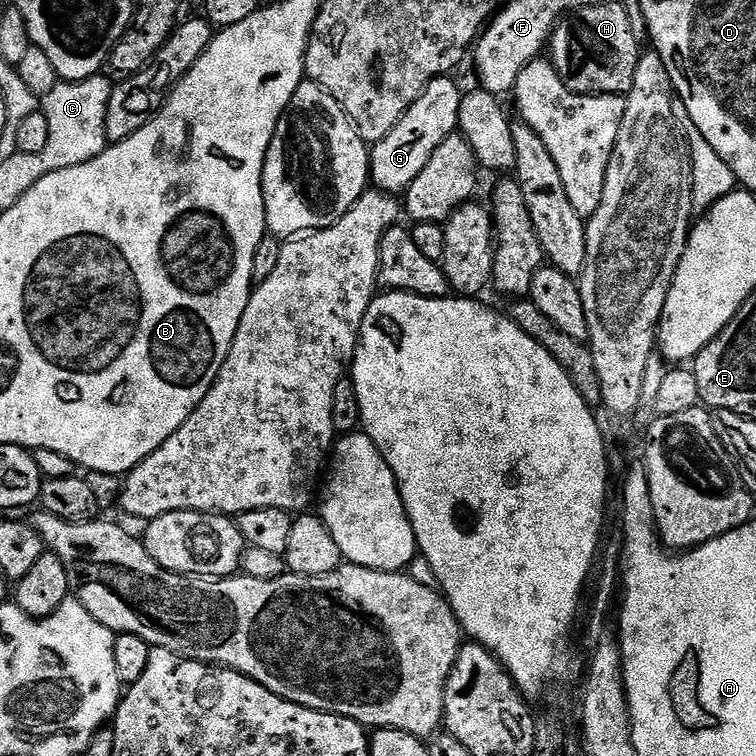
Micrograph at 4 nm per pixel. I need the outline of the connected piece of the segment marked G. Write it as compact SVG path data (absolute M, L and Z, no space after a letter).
M451 75L440 76L426 86L424 93L406 110L406 114L382 138L370 148L370 180L379 191L389 194L407 192L410 182L422 174L422 166L430 162L430 154L442 146L447 136L458 128L458 110L462 88L452 81Z

